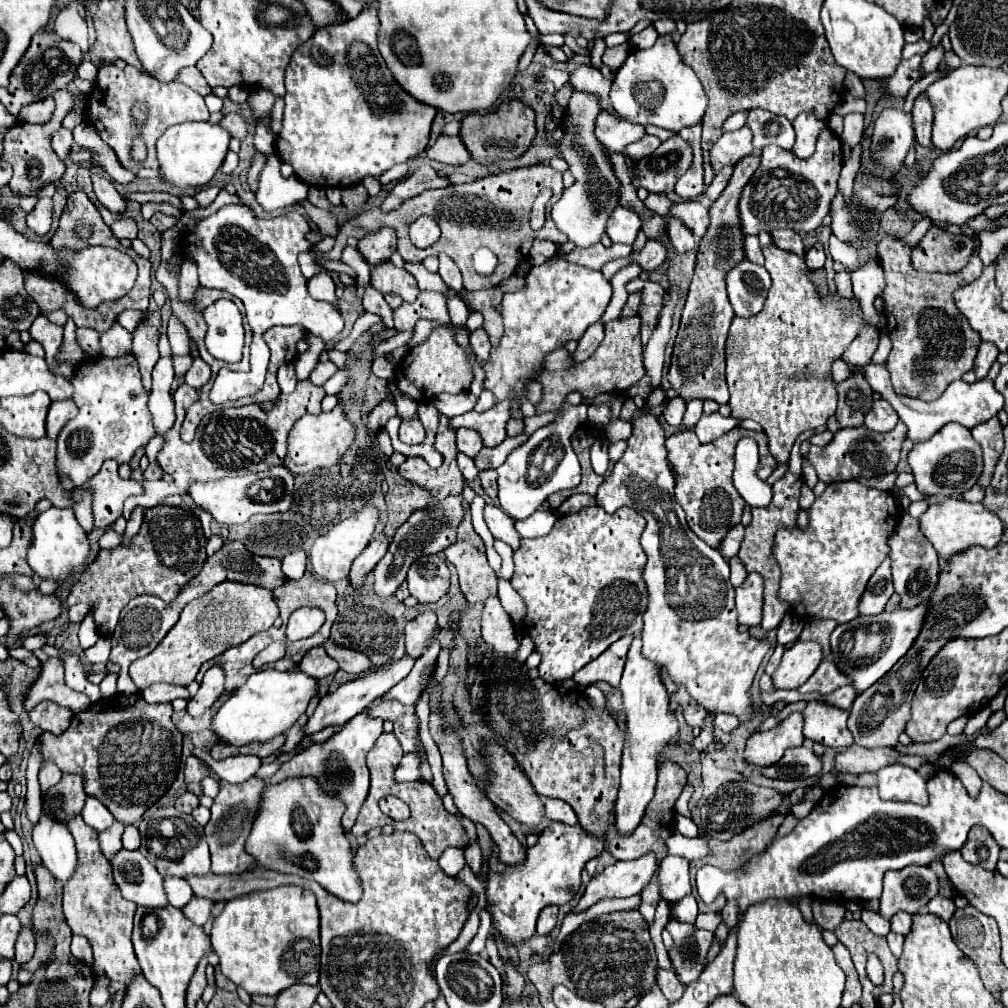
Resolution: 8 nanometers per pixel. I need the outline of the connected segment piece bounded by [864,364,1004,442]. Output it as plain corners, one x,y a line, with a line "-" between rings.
868,364
868,366
864,366
864,370
866,370
866,378
868,378
872,390
878,392
882,398
886,398
894,406
900,420
908,426
906,440
910,440
910,442
928,440
932,434
936,434
948,422
958,422
966,428
974,428
978,424
988,422
990,418
994,418
1004,406
1004,398
1002,398
1002,394
998,394
998,390
994,388
994,382
990,378
978,380
974,384
966,384
962,380
956,380
946,388
946,392
938,400
924,402
924,400
918,400
918,398
900,398
898,394
894,394
892,384
890,384
890,374
884,366

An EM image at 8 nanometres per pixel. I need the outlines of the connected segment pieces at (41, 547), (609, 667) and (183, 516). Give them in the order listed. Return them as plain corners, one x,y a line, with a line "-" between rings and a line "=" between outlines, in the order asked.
50,508
42,512
36,522
34,522
34,538
32,538
32,548
28,552
28,564
40,578
60,578
66,582
72,572
86,564
88,556
88,536
82,530
82,526
76,522
72,508
=
626,636
618,642
614,642
614,646
610,646
610,650
602,652
594,662
590,662
582,670
578,670
574,674
574,682
578,686
590,686
598,680
604,680
610,686
618,688
630,642
632,642
632,636
=
154,506
146,510
142,528
130,546
100,550
96,560
80,572
80,578
70,588
66,606
90,604
98,632
110,636
122,606
126,606
130,598
138,594
158,594
158,598
170,602
180,594
182,586
202,570
204,562
206,538
198,516
186,508

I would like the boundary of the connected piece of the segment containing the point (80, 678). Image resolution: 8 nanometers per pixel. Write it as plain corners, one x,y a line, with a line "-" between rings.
47,644
44,645
42,649
48,653
49,657
62,658
62,660
64,660
65,682
72,690
88,694
88,698
90,698
92,702
101,699
99,686
90,684
88,674
86,674
86,670
84,670
84,664
82,664
82,660
80,660
78,654

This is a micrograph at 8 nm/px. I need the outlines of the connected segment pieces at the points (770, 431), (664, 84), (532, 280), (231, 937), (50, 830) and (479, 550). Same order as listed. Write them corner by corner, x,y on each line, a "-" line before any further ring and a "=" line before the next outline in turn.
774,244
764,248
766,264
764,268
772,276
772,288
768,292
766,308
750,318
734,318
728,342
726,342
726,380
730,388
730,408
734,418
752,418
756,420
768,440
770,452
778,464
786,464
790,458
790,450
794,440
806,432
826,426
828,418
836,412
836,384
830,376
832,360
840,358
844,348
850,346
854,336
866,322
862,320
862,312
850,318
842,318
844,308
852,308
852,302
840,300
836,294
830,294
828,300
822,300
810,282
810,270
802,258
796,254
784,252
=
672,34
660,36
648,50
632,50
626,64
632,74
618,74
616,70
610,88
610,102
626,120
642,126
654,124
670,132
680,132
684,126
694,126
702,120
708,104
704,88
694,70
682,62
=
548,260
542,266
534,266
526,276
526,288
518,290
518,292
504,294
504,298
502,298
504,336
500,340
500,346
492,348
490,362
484,364
484,372
486,372
484,388
492,390
494,396
498,398
498,402
510,398
512,400
512,412
520,412
520,408
514,402
512,394
514,392
518,392
518,394
524,392
524,384
530,380
532,370
542,366
542,358
548,352
564,346
568,340
582,338
586,328
600,320
600,316
604,314
604,310
606,310
606,306
610,302
610,298
612,298
612,286
602,276
602,272
598,272
598,270
582,268
582,266
570,264
566,260
=
288,884
272,890
262,890
234,898
224,906
224,912
212,924
212,948
220,956
220,968
226,978
242,986
248,994
276,996
294,984
318,986
320,976
320,938
318,938
318,906
312,892
=
44,814
34,826
34,846
44,866
66,884
76,868
76,846
66,824
56,822
52,814
=
466,516
458,528
458,544
444,550
448,562
452,562
460,576
460,590
468,602
478,604
496,596
496,572
486,560
486,546
474,532
470,516

